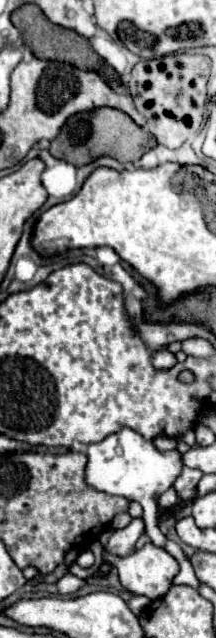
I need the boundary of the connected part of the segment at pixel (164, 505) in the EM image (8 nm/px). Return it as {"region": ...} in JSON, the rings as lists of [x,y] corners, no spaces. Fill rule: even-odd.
{"region":[[[169,487],[163,495],[161,495],[161,499],[159,499],[159,507],[161,509],[169,509],[169,507],[173,507],[173,505],[177,505],[179,503],[179,495],[177,495],[177,491],[175,491],[175,487]]]}

